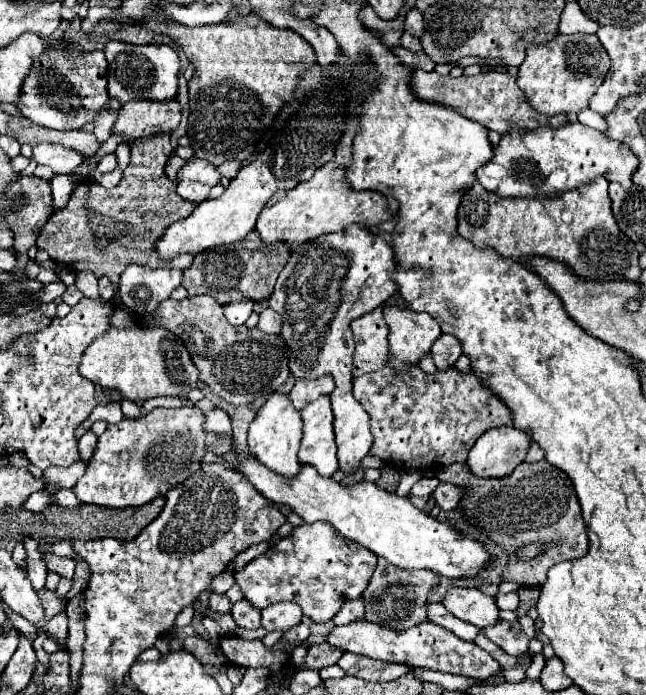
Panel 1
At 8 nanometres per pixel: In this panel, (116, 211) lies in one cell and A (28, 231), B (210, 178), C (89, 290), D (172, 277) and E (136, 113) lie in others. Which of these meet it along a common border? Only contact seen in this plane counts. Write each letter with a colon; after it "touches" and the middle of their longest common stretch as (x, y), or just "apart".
A: touches (43, 226)
B: touches (182, 196)
C: touches (90, 271)
D: touches (147, 265)
E: touches (150, 135)

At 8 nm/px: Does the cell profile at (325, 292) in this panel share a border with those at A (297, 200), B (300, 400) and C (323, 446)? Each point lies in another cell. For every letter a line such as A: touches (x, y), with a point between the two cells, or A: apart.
A: touches (331, 232)
B: touches (320, 377)
C: touches (333, 432)

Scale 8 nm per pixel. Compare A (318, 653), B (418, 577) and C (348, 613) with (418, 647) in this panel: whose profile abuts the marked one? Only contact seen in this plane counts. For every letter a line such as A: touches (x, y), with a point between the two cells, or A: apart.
A: touches (335, 646)
B: touches (393, 628)
C: touches (349, 622)

